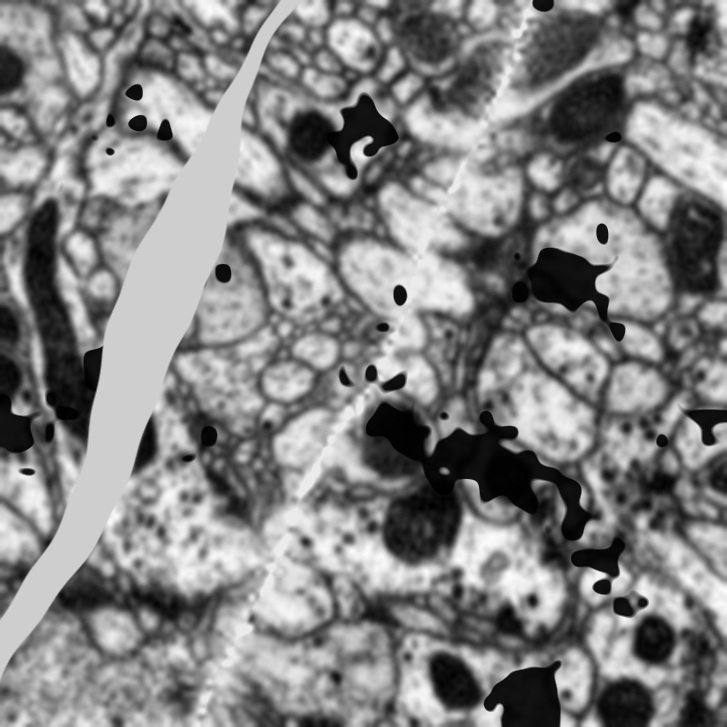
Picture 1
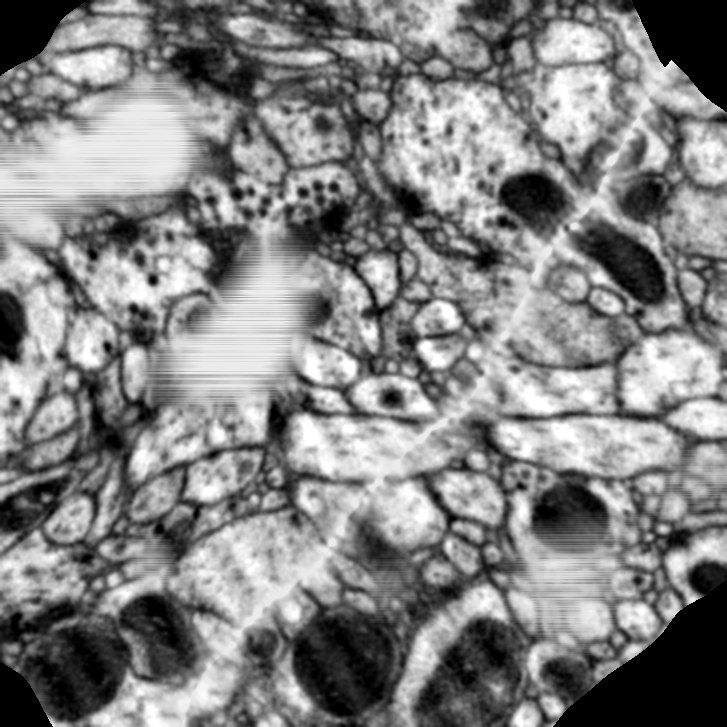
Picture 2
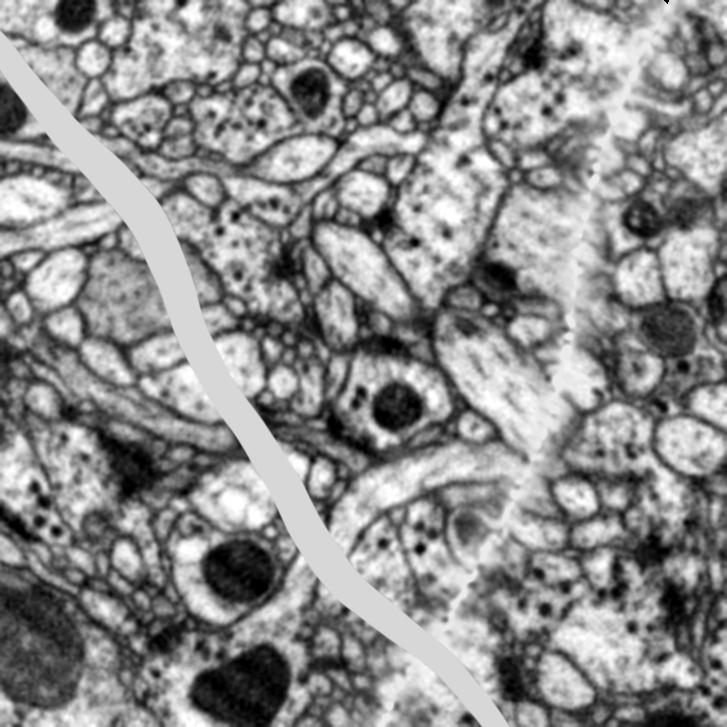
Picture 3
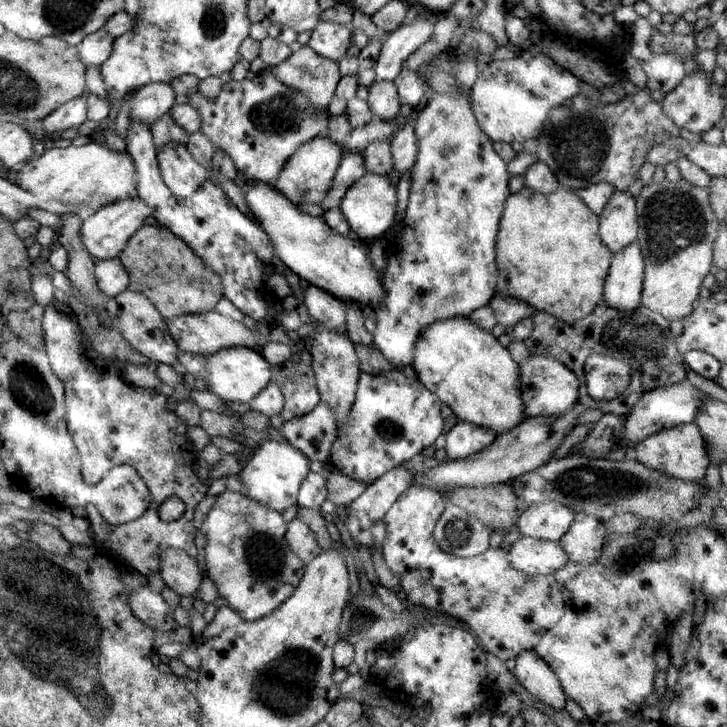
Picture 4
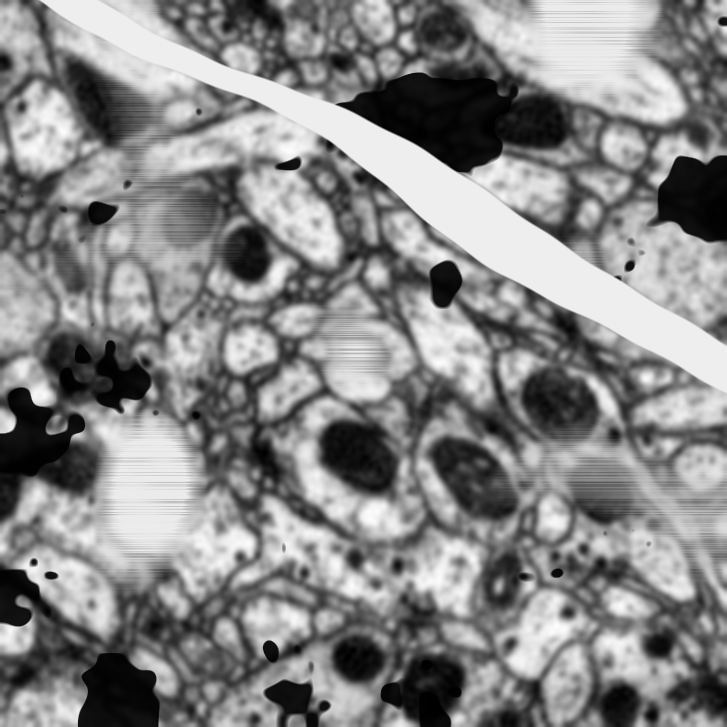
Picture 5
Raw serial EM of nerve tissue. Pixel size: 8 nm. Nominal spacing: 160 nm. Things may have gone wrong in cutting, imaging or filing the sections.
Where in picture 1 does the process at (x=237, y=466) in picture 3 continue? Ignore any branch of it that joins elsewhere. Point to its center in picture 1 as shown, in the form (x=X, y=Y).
(x=294, y=446)

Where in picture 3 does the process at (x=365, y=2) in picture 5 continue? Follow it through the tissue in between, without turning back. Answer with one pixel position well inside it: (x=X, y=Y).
(x=352, y=60)

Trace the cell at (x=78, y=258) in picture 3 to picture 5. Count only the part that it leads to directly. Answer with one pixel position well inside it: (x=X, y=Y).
(x=247, y=265)

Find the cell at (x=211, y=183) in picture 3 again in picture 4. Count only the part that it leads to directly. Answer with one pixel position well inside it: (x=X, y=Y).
(x=183, y=175)

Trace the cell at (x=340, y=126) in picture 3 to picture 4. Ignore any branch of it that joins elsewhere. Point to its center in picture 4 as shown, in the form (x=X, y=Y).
(x=318, y=76)

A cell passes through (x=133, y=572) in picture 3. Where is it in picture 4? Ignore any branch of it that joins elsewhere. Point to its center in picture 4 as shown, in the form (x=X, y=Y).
(x=182, y=574)

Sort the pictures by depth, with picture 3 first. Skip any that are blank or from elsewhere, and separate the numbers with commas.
3, 4, 2, 1, 5

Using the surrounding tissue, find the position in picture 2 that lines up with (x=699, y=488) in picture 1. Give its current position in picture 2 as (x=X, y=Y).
(x=46, y=492)

